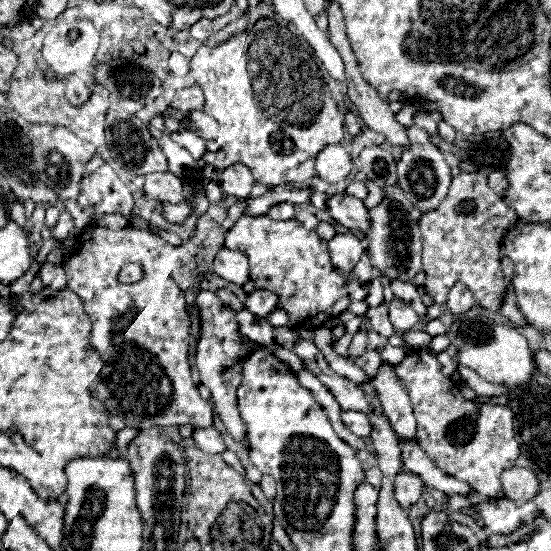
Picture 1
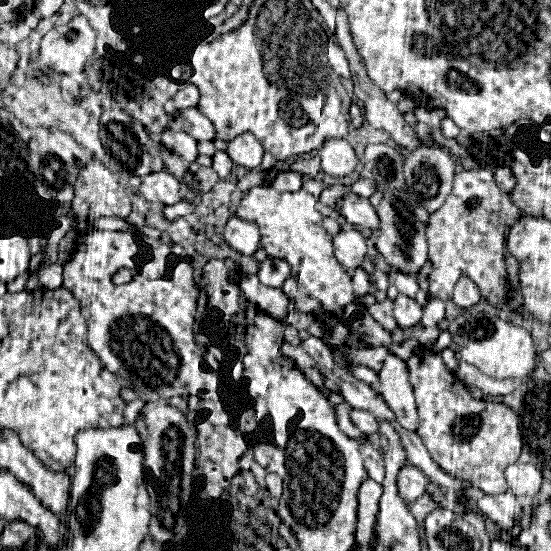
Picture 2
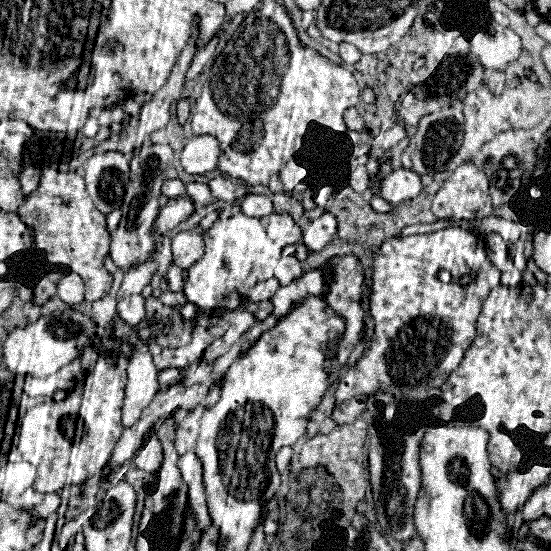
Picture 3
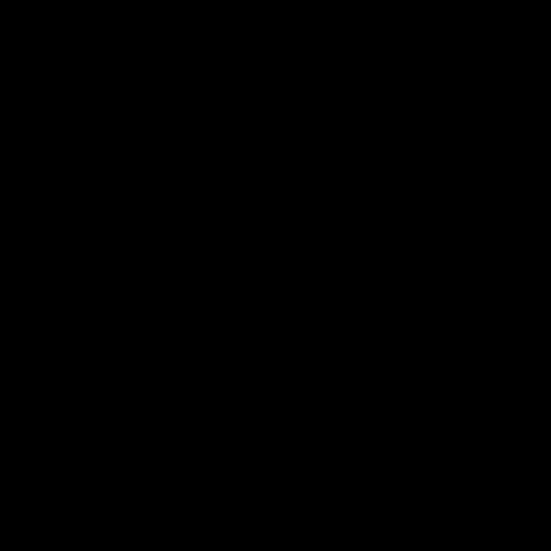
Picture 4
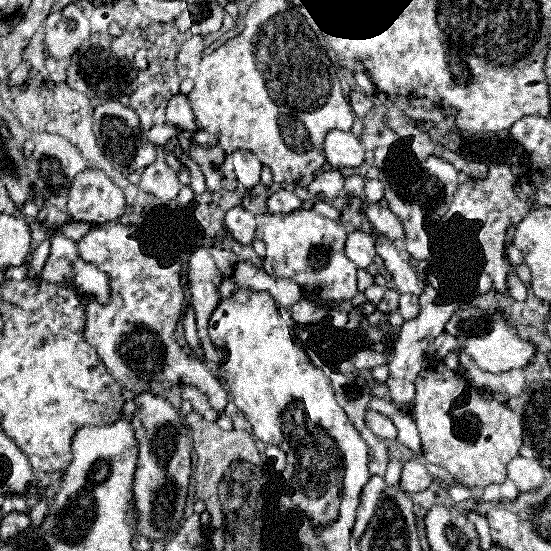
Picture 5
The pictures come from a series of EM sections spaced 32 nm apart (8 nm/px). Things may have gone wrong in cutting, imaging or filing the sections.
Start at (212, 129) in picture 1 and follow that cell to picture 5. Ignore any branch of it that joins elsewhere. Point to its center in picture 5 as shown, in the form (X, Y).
(177, 114)

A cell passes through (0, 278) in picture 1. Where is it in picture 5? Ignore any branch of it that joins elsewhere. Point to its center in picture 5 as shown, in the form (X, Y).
(7, 242)

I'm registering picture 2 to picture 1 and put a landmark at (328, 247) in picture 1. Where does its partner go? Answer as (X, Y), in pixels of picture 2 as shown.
(333, 245)

